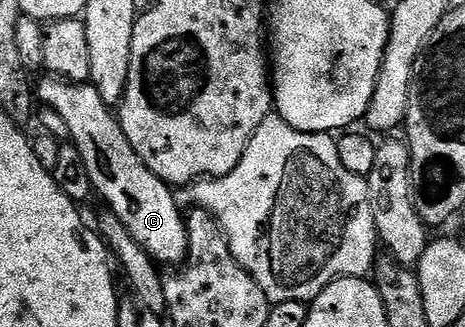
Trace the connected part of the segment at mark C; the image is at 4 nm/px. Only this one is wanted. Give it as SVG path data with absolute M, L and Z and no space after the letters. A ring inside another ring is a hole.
M53 75L43 76L43 81L36 85L36 97L39 102L45 108L56 111L56 115L60 115L64 119L65 125L68 127L70 132L70 141L80 151L80 155L84 155L84 167L88 167L88 175L90 176L90 183L95 194L98 193L106 200L105 208L109 212L116 215L116 219L120 219L120 223L124 223L124 227L128 227L128 235L132 235L132 239L136 239L136 243L140 243L140 247L144 247L144 251L151 259L154 260L159 266L165 267L165 265L174 265L170 267L178 267L185 262L186 252L188 251L188 235L186 234L186 217L184 216L183 210L180 208L178 198L175 190L171 186L167 185L166 182L161 181L158 176L145 163L140 159L140 155L136 155L136 151L132 151L132 143L128 143L128 135L124 135L122 130L122 124L118 122L115 110L111 106L104 103L104 99L100 99L100 91L96 91L96 87L89 83L75 83L73 81L64 81L60 77Z

